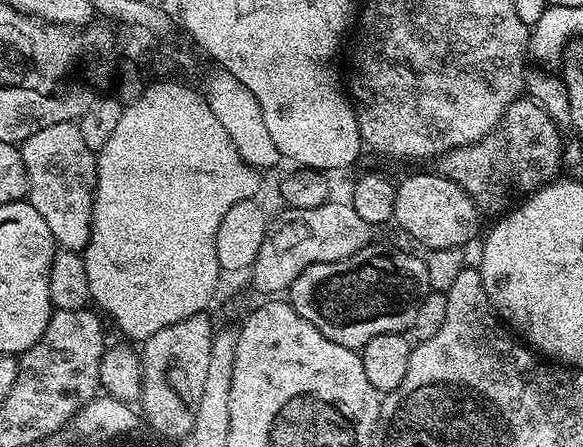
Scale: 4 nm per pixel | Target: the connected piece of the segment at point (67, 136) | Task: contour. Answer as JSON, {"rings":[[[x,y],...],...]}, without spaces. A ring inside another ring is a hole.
{"rings":[[[74,122],[52,124],[21,143],[22,159],[28,176],[28,201],[40,216],[44,216],[44,224],[52,228],[55,243],[63,250],[85,251],[90,243],[92,220],[94,219],[94,190],[98,187],[98,159],[95,151],[90,151],[82,130]]]}

